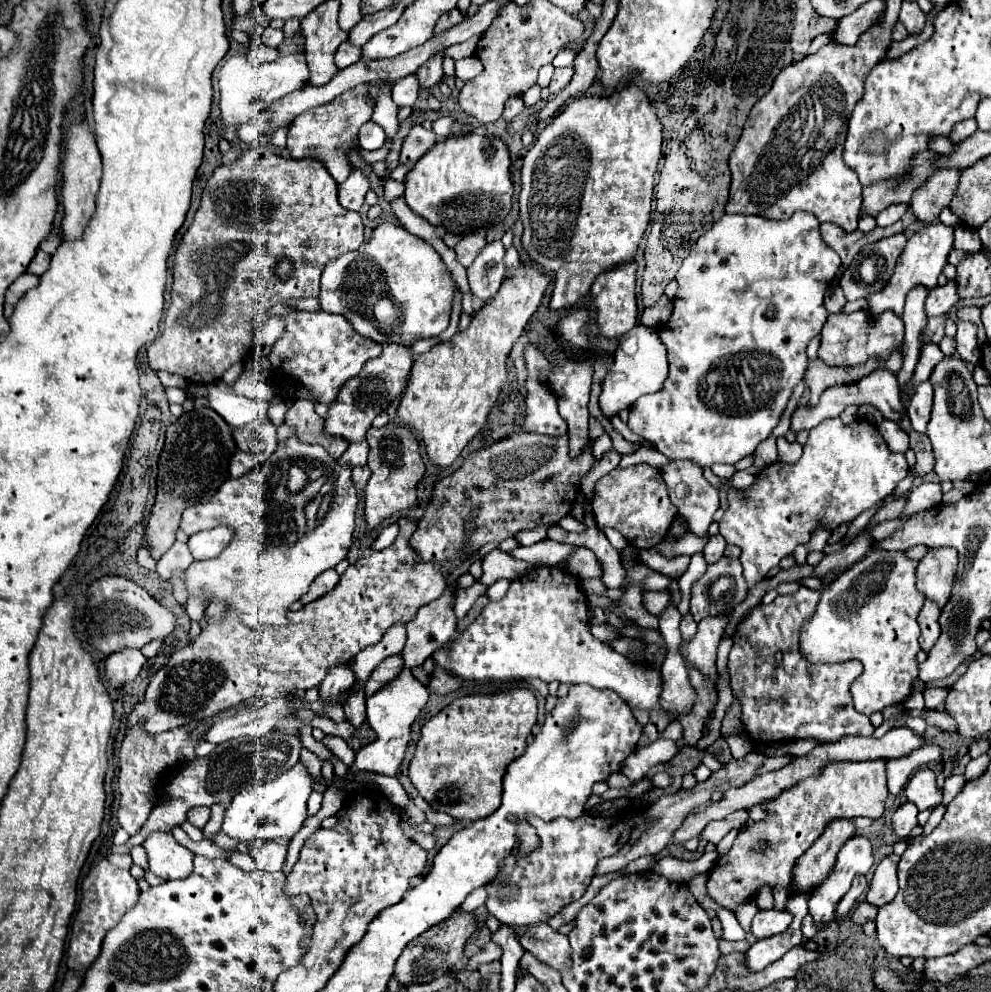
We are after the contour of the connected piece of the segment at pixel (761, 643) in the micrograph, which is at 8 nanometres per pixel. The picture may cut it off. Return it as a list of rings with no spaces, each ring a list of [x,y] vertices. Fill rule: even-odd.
[[[800,586],[794,594],[778,596],[772,604],[756,606],[740,624],[728,656],[730,686],[742,706],[742,724],[754,746],[774,746],[788,740],[816,738],[834,742],[846,734],[872,736],[874,726],[850,700],[850,684],[862,674],[862,662],[810,664],[800,652],[802,624],[814,614],[820,592]],[[782,650],[784,662],[776,666],[774,654]]]

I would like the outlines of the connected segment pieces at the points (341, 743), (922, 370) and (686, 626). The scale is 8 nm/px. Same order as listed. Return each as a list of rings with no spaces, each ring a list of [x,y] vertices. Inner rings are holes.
[[[326,736],[326,744],[328,744],[328,748],[334,752],[334,756],[336,756],[338,760],[342,760],[346,766],[352,766],[352,764],[354,764],[356,754],[352,754],[352,752],[348,750],[346,740],[342,740],[342,738],[338,738],[338,736]]]
[[[926,344],[922,348],[922,356],[920,356],[920,362],[918,362],[918,368],[916,368],[916,374],[914,374],[914,386],[918,386],[920,382],[928,380],[930,378],[930,372],[934,370],[934,364],[940,362],[944,358],[944,352],[938,348],[938,344]]]
[[[686,614],[686,616],[682,618],[682,622],[680,622],[680,632],[682,632],[682,638],[684,638],[684,640],[688,640],[688,638],[692,638],[692,636],[696,634],[696,620],[694,620],[690,614]]]

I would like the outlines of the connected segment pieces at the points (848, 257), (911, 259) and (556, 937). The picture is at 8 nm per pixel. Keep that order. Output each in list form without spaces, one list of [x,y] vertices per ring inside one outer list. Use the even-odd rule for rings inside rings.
[[[898,220],[896,224],[888,226],[888,228],[874,228],[872,232],[868,234],[862,234],[860,230],[854,230],[854,232],[846,232],[842,230],[840,226],[836,224],[820,224],[820,232],[822,232],[822,238],[826,240],[826,244],[830,248],[834,248],[840,258],[842,258],[842,264],[844,266],[850,266],[850,262],[856,258],[856,254],[862,250],[864,244],[872,244],[872,242],[878,242],[882,238],[888,238],[888,236],[894,236],[898,232],[904,232],[906,226],[902,220]]]
[[[932,222],[932,224],[926,224],[922,230],[918,230],[904,246],[900,258],[898,258],[898,264],[896,264],[896,270],[894,270],[894,276],[890,278],[888,286],[880,290],[880,294],[872,294],[868,296],[868,302],[870,302],[870,316],[878,316],[882,314],[884,310],[894,310],[898,316],[902,314],[902,308],[904,308],[904,298],[908,294],[908,290],[916,284],[924,284],[928,288],[934,288],[936,286],[936,280],[948,260],[948,254],[954,246],[954,226],[948,226],[948,224],[942,224],[942,222]]]
[[[548,924],[530,926],[530,930],[518,938],[522,948],[534,954],[538,960],[554,968],[556,972],[564,972],[570,968],[570,944],[564,934],[558,934]]]

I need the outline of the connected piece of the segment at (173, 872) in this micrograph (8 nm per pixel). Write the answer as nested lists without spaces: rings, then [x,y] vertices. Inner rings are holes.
[[[154,832],[144,842],[150,870],[162,880],[186,878],[192,872],[192,852],[180,846],[172,834]]]

